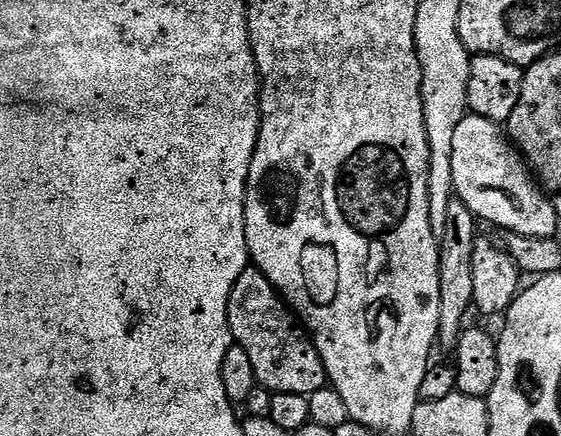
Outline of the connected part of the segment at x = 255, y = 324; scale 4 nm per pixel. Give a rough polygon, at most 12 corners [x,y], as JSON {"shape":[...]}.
{"shape":[[260,269],[230,291],[233,342],[259,388],[329,384],[311,333]]}

